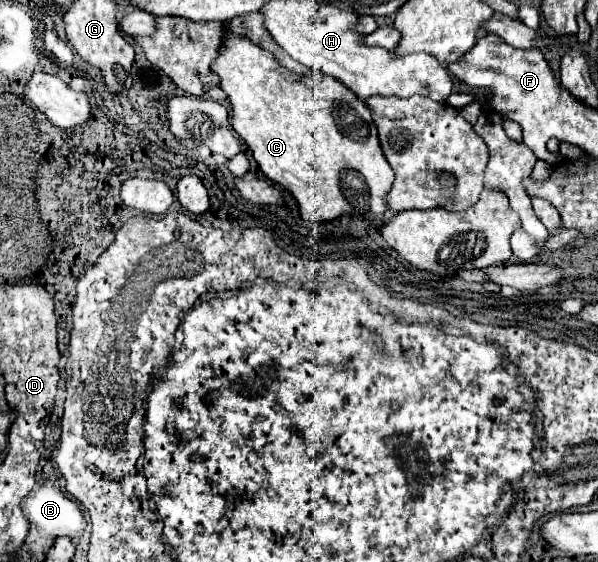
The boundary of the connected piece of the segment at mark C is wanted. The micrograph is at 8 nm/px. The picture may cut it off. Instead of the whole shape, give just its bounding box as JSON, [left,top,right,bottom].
[212,32,394,222]

